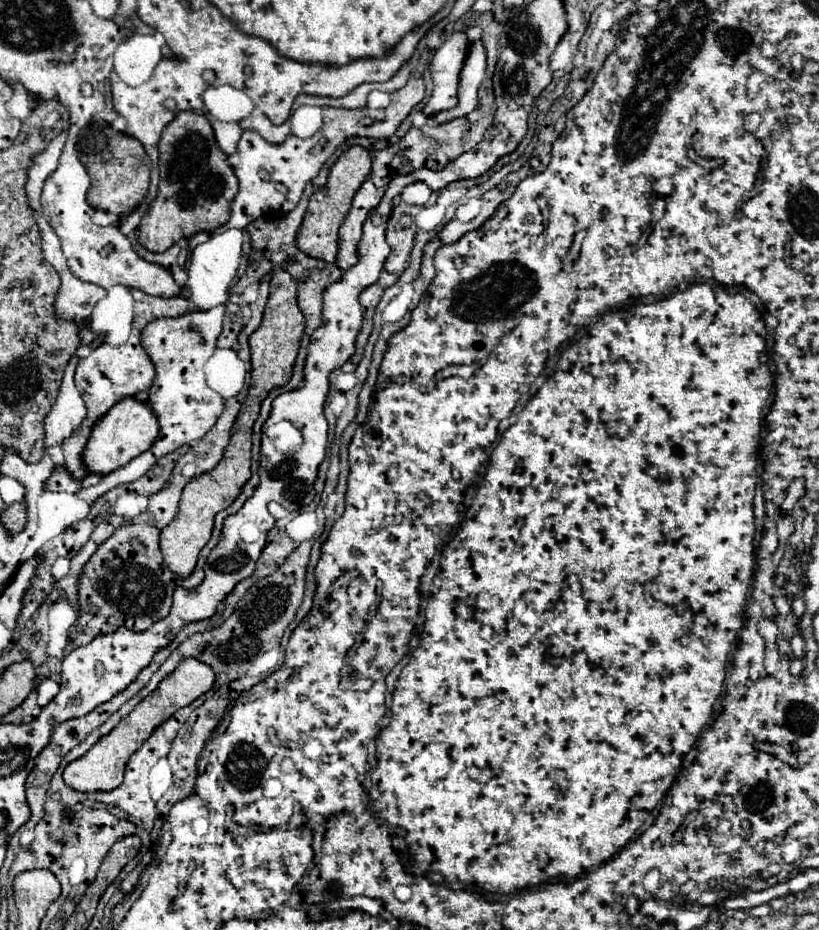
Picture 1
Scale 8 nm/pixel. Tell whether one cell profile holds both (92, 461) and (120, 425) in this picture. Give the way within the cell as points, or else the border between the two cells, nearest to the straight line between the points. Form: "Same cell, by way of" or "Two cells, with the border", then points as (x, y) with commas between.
Same cell, by way of (111, 446)

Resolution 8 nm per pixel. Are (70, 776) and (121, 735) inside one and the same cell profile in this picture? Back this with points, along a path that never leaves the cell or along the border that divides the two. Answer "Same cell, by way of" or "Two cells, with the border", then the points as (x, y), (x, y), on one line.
Same cell, by way of (69, 775)

